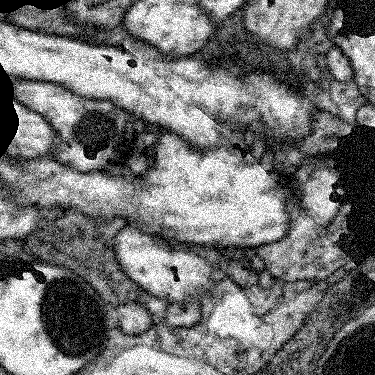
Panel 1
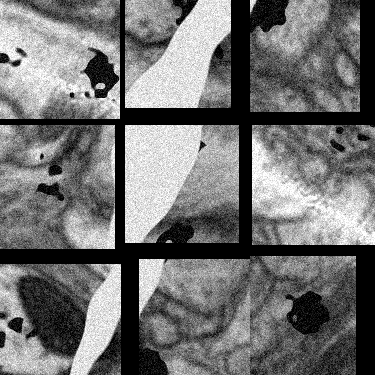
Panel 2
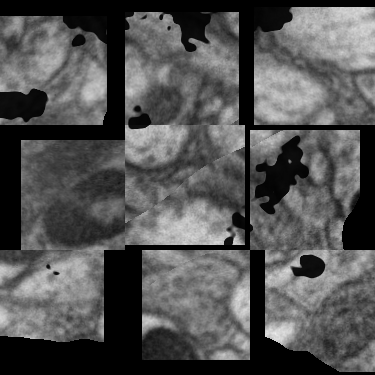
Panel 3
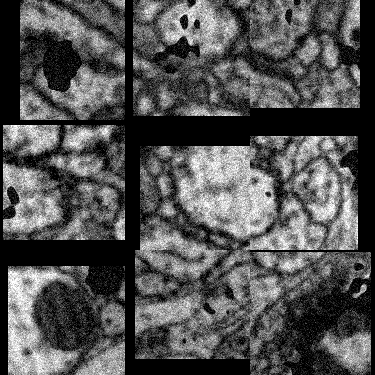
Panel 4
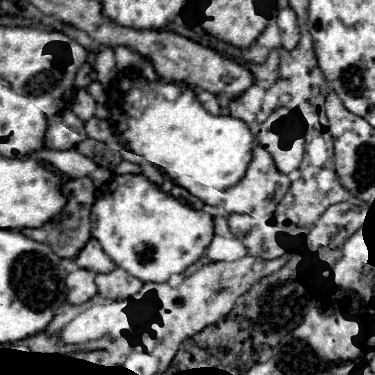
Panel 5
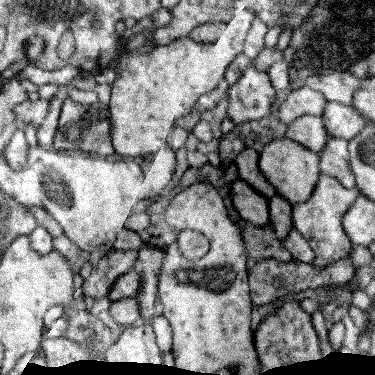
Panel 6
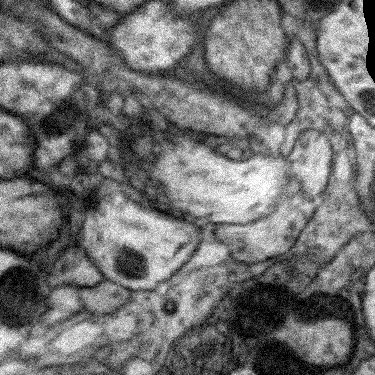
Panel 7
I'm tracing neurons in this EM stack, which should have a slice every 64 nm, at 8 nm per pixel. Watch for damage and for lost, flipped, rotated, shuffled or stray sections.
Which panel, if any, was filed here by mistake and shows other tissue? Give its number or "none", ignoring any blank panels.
6

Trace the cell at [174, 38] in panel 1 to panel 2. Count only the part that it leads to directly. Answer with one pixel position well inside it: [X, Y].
[150, 10]

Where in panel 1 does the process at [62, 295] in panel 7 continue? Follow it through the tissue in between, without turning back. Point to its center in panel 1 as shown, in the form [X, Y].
[136, 318]

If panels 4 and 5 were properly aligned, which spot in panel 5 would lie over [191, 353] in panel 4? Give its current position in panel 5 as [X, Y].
[159, 354]

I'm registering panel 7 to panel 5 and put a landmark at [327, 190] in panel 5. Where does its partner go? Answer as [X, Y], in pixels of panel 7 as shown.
[350, 217]

